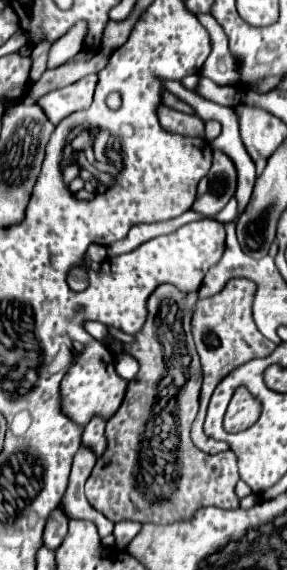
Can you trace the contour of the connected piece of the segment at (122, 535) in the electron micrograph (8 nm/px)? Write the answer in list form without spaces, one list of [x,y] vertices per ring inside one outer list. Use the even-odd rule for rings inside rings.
[[[120,522],[114,526],[114,538],[116,538],[116,546],[120,550],[124,550],[128,546],[128,542],[132,540],[132,534],[138,534],[140,532],[140,524],[134,524],[134,522]]]

